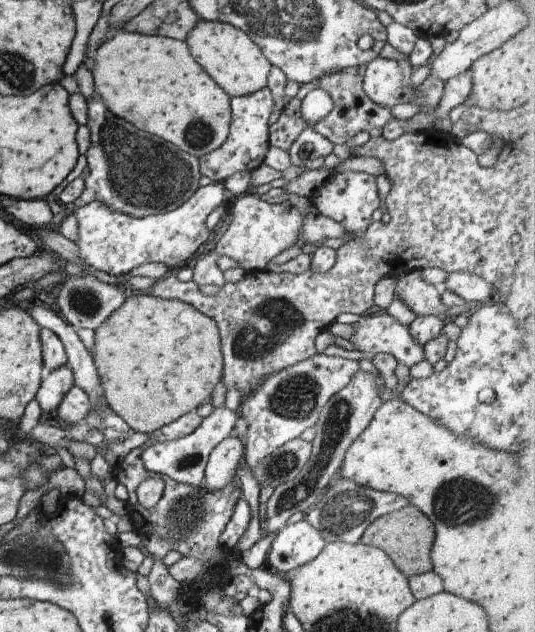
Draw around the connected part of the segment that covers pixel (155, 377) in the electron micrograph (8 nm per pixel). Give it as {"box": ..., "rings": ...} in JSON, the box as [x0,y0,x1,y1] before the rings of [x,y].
{"box":[90,293,223,435],"rings":[[[134,293],[105,321],[105,324],[102,324],[98,329],[94,330],[94,332],[95,344],[90,352],[93,356],[93,362],[95,363],[95,368],[103,390],[105,391],[107,404],[109,408],[117,416],[120,416],[120,418],[128,424],[128,427],[134,431],[148,435],[163,426],[179,420],[180,417],[192,412],[192,410],[197,410],[202,404],[206,404],[206,402],[210,401],[213,390],[216,388],[216,385],[222,381],[223,353],[217,323],[211,317],[205,316],[202,312],[194,308],[194,306],[186,302],[152,297],[150,294],[143,296],[139,293]]]}

